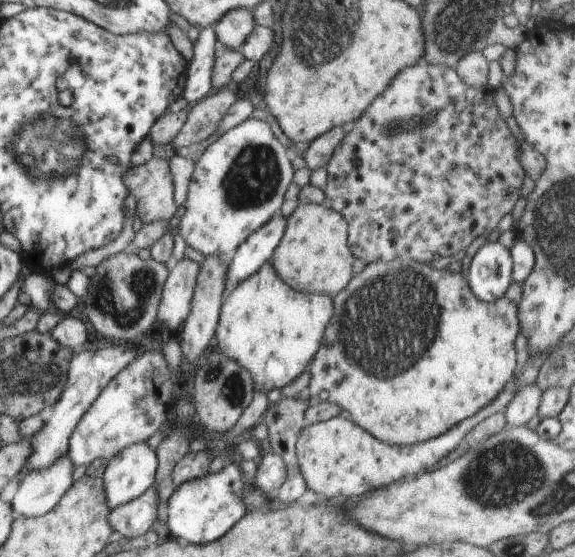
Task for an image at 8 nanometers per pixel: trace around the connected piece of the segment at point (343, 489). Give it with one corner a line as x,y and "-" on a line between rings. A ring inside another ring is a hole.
514,375
513,381
488,406
482,407
470,418
456,423
449,431
445,431
435,439
405,447
395,447
379,441
370,431
365,431
346,415
306,425
300,431
296,443
296,456
306,487
315,493
325,495
331,501
335,499
343,501
402,480
407,475
415,475
423,469
431,469
439,459
449,455
457,447
457,443
463,441
477,424
494,413
504,412
515,394

